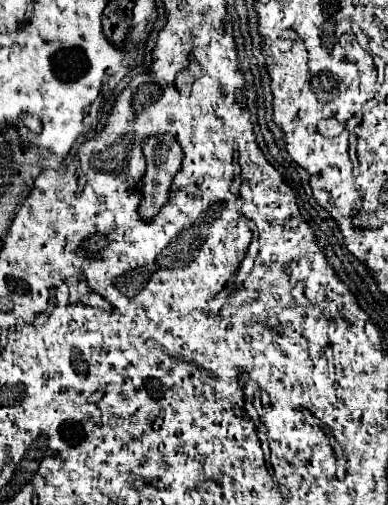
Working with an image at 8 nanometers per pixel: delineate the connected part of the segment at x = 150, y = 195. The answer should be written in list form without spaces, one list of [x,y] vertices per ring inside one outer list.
[[[172,135],[148,137],[142,141],[142,151],[146,157],[146,173],[142,177],[142,201],[138,213],[144,221],[150,221],[166,205],[172,179],[180,171],[184,153]]]

